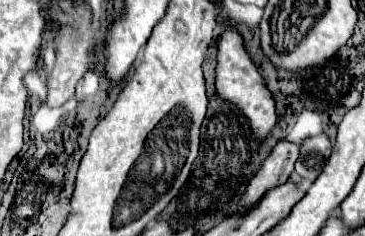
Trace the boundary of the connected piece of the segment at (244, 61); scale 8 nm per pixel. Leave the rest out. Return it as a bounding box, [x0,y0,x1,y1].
[216,28,276,142]

